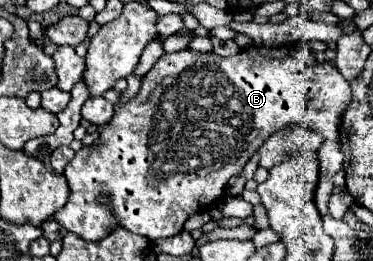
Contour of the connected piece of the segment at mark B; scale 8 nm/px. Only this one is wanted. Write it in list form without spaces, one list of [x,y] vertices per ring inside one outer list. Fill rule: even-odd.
[[[300,44],[296,46],[296,50],[284,50],[284,48],[256,48],[256,54],[252,54],[250,50],[242,50],[236,56],[230,58],[220,58],[220,66],[216,66],[216,54],[202,54],[202,52],[194,52],[194,50],[180,50],[180,52],[172,52],[172,54],[164,54],[162,60],[158,60],[158,64],[142,78],[142,86],[138,90],[138,94],[124,102],[124,104],[116,104],[114,116],[108,122],[108,126],[100,132],[100,138],[96,140],[94,148],[92,146],[82,146],[74,158],[66,164],[64,176],[68,180],[70,186],[70,200],[68,204],[54,212],[54,220],[66,228],[68,232],[88,240],[88,242],[98,242],[102,238],[106,238],[116,226],[126,228],[128,232],[140,234],[148,240],[158,240],[158,238],[170,238],[182,232],[182,226],[186,222],[186,218],[194,212],[198,212],[198,206],[212,206],[216,204],[228,186],[228,180],[232,176],[238,176],[244,168],[244,164],[250,160],[250,156],[264,144],[266,136],[272,136],[274,132],[278,132],[278,128],[282,128],[282,124],[294,124],[294,120],[306,120],[322,138],[338,138],[338,124],[342,122],[342,114],[346,110],[346,104],[350,102],[350,84],[348,80],[344,80],[344,76],[332,68],[330,64],[316,64],[312,50],[308,44]],[[100,196],[106,196],[110,200],[110,206],[102,206],[98,202]]]

